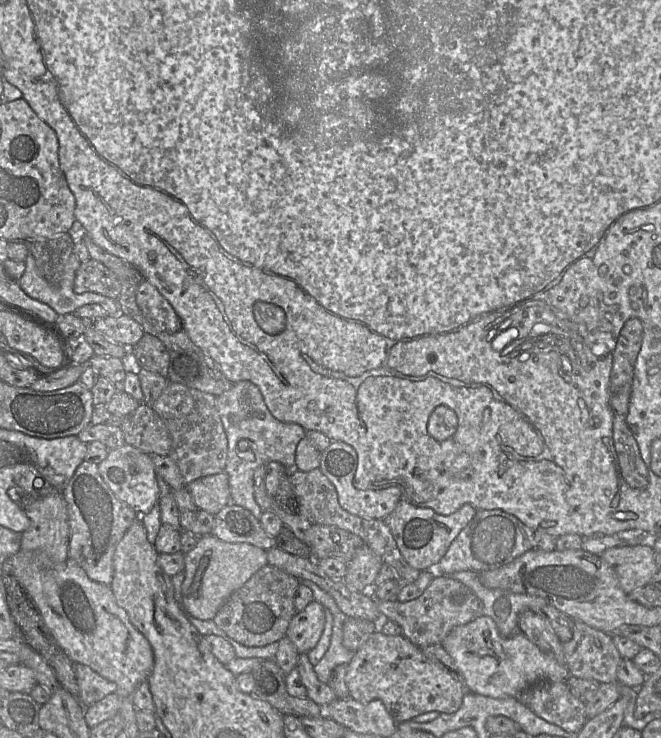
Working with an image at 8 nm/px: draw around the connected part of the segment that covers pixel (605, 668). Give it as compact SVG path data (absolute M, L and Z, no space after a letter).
M574 620L573 636L563 643L563 652L571 676L600 683L617 681L622 657L611 634Z

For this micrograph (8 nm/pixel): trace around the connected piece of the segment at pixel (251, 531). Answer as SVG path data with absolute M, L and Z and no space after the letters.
M229 503L215 516L212 535L227 543L248 543L268 551L276 547L275 537L269 536L261 522L249 510Z

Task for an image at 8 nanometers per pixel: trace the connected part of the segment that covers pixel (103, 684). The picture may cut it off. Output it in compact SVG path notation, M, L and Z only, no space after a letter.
M75 664L75 671L80 689L78 700L85 708L117 691L114 682L105 679L87 665Z

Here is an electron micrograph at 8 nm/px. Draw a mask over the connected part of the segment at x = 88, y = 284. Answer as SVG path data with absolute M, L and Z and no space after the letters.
M90 258L80 264L76 272L73 289L77 294L94 292L118 299L120 282L115 273L103 263Z

